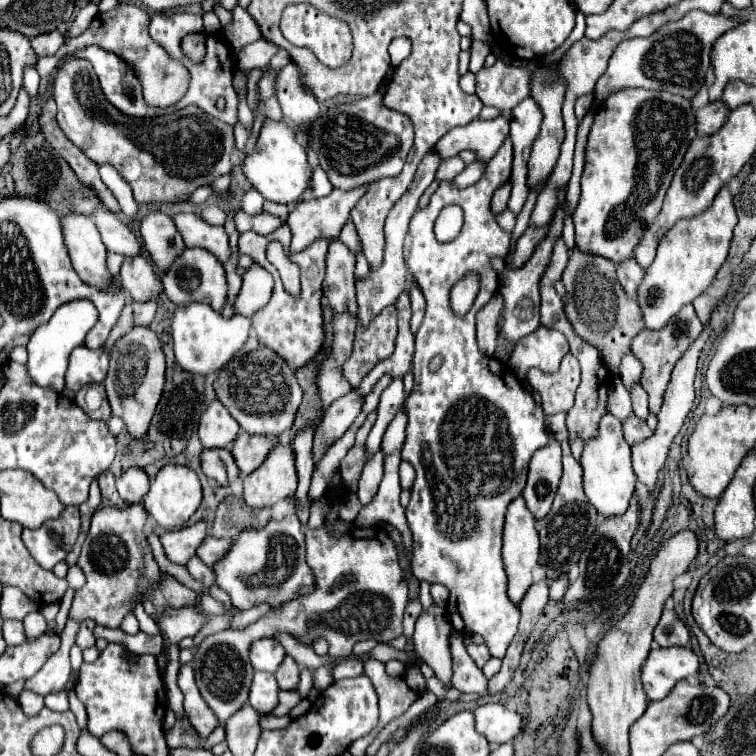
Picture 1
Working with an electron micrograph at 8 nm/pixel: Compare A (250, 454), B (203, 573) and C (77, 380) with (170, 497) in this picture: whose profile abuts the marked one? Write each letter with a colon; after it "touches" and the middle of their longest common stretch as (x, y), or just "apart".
A: apart
B: apart
C: apart

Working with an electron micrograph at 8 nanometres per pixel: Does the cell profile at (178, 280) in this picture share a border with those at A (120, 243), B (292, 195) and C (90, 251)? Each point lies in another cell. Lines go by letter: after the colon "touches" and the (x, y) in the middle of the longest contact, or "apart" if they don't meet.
A: apart
B: apart
C: apart

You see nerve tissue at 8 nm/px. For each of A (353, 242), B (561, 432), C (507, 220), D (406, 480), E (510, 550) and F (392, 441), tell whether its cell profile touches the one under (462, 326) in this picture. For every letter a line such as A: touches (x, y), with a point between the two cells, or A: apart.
A: apart
B: touches (547, 427)
C: touches (499, 225)
D: touches (413, 470)
E: touches (501, 553)
F: touches (405, 428)

